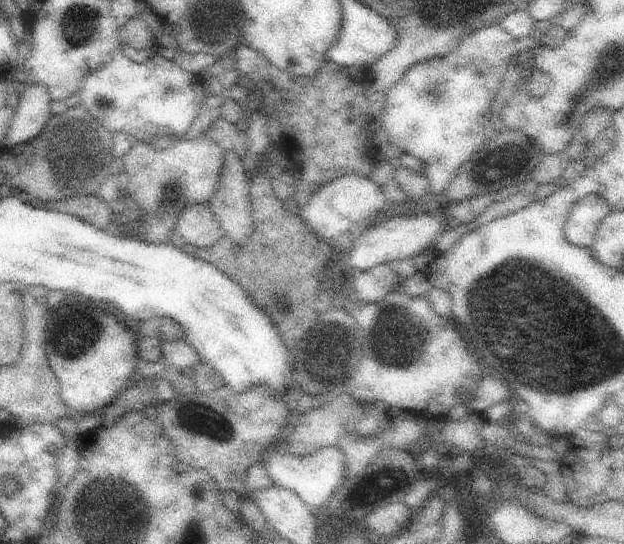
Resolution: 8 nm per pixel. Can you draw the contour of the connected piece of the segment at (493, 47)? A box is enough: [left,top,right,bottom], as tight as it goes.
[379,25,515,193]

